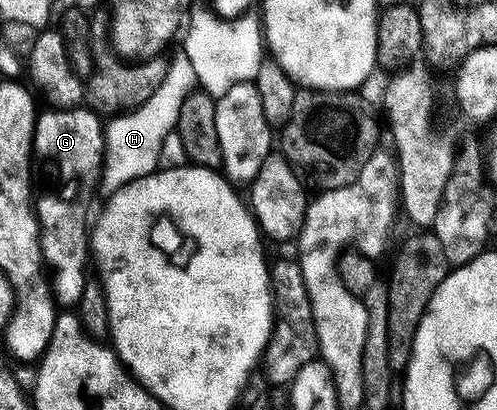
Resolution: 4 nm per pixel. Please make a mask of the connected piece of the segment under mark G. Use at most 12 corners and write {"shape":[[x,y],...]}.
{"shape":[[83,106],[36,120],[34,210],[59,306],[90,263],[101,116]]}

